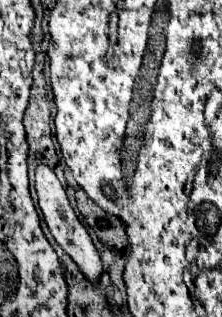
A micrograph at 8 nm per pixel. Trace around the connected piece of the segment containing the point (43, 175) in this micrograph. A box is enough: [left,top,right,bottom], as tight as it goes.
[35,164,105,286]

